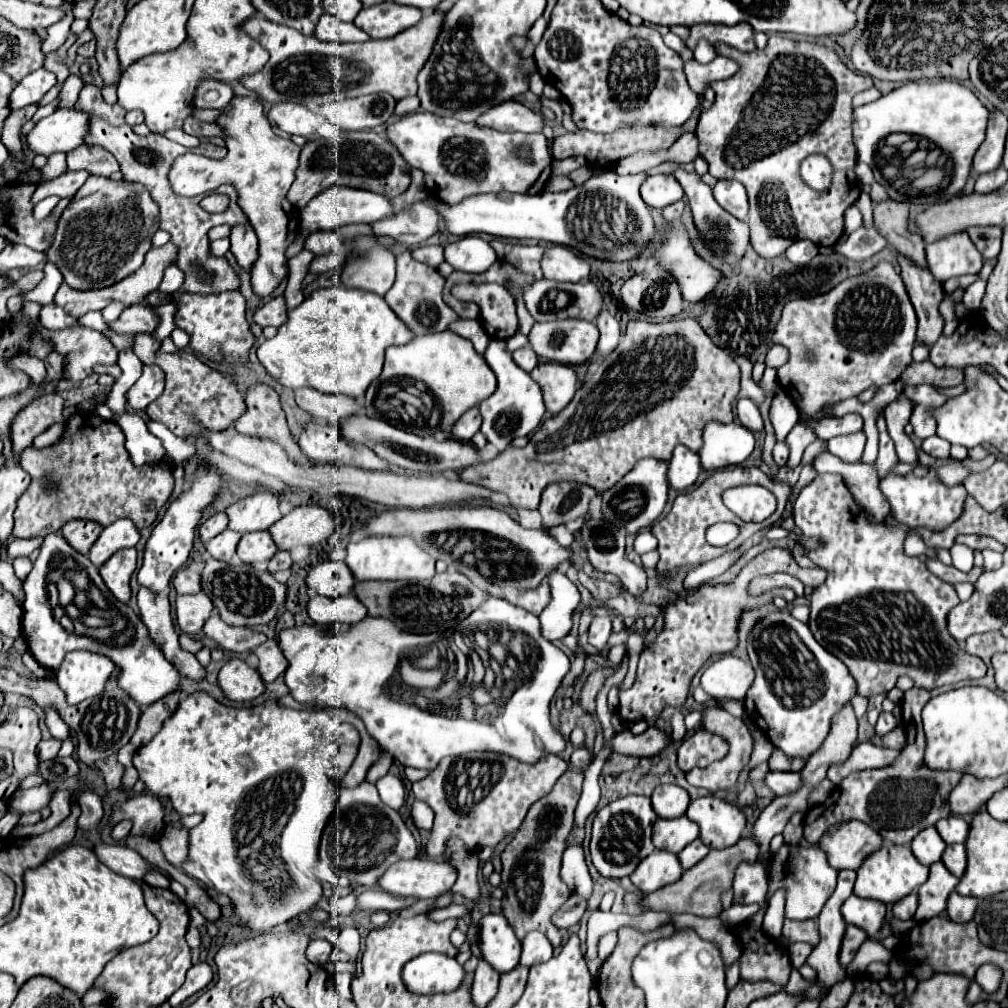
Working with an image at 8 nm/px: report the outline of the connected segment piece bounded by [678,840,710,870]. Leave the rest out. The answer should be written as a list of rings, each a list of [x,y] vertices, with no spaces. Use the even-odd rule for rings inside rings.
[[[694,840],[692,844],[688,844],[688,848],[684,848],[684,852],[678,854],[682,868],[688,870],[688,868],[692,868],[694,864],[698,864],[698,862],[708,854],[708,850],[710,850],[710,848],[704,846],[700,840]]]

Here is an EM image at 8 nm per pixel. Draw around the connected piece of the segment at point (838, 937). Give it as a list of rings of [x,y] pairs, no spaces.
[[[840,870],[840,872],[838,872],[838,886],[836,886],[834,894],[830,896],[830,900],[826,902],[826,906],[822,908],[820,918],[818,918],[820,944],[812,950],[812,954],[810,954],[808,960],[806,960],[806,964],[816,970],[816,974],[818,974],[816,980],[820,980],[820,984],[824,984],[824,996],[828,994],[828,990],[830,990],[836,982],[840,982],[840,980],[846,978],[846,970],[842,970],[842,966],[838,964],[838,952],[840,952],[840,944],[842,944],[842,938],[844,938],[844,930],[846,930],[846,922],[844,922],[844,918],[842,918],[842,914],[840,914],[840,908],[842,908],[844,900],[852,894],[854,880],[856,880],[856,872],[852,872],[852,870]]]

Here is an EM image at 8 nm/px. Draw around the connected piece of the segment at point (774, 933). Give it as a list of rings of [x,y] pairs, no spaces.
[[[776,892],[770,898],[762,930],[768,932],[772,938],[782,936],[782,924],[784,924],[784,892]]]

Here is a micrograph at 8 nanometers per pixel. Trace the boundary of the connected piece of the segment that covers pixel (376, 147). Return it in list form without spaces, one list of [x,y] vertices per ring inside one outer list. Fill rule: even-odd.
[[[374,130],[342,134],[328,142],[324,138],[314,138],[302,148],[296,180],[290,188],[290,202],[296,208],[304,208],[316,194],[324,192],[334,184],[362,188],[392,198],[402,194],[410,186],[412,178],[408,170],[410,168],[406,160],[398,154],[396,146],[388,138],[376,134]],[[340,152],[342,152],[342,164],[340,164]]]

